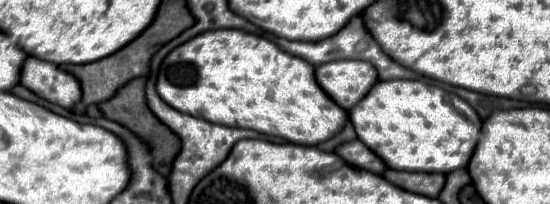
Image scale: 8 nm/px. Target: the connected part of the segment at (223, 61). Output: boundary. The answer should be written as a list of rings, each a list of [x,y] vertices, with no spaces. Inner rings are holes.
[[[213,30],[187,40],[169,52],[157,74],[157,94],[165,104],[189,116],[201,116],[215,124],[229,124],[231,128],[251,128],[269,136],[281,136],[295,144],[317,146],[333,138],[345,124],[347,112],[339,108],[315,82],[315,68],[305,60],[283,52],[273,42],[247,34],[243,30]]]

